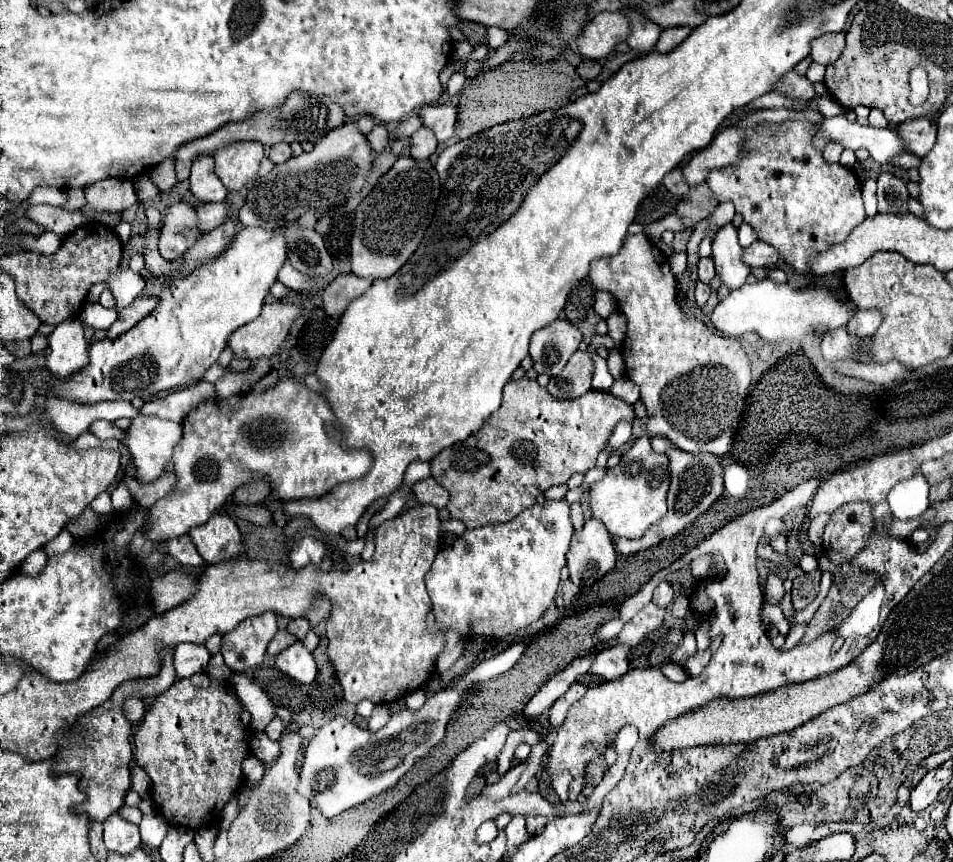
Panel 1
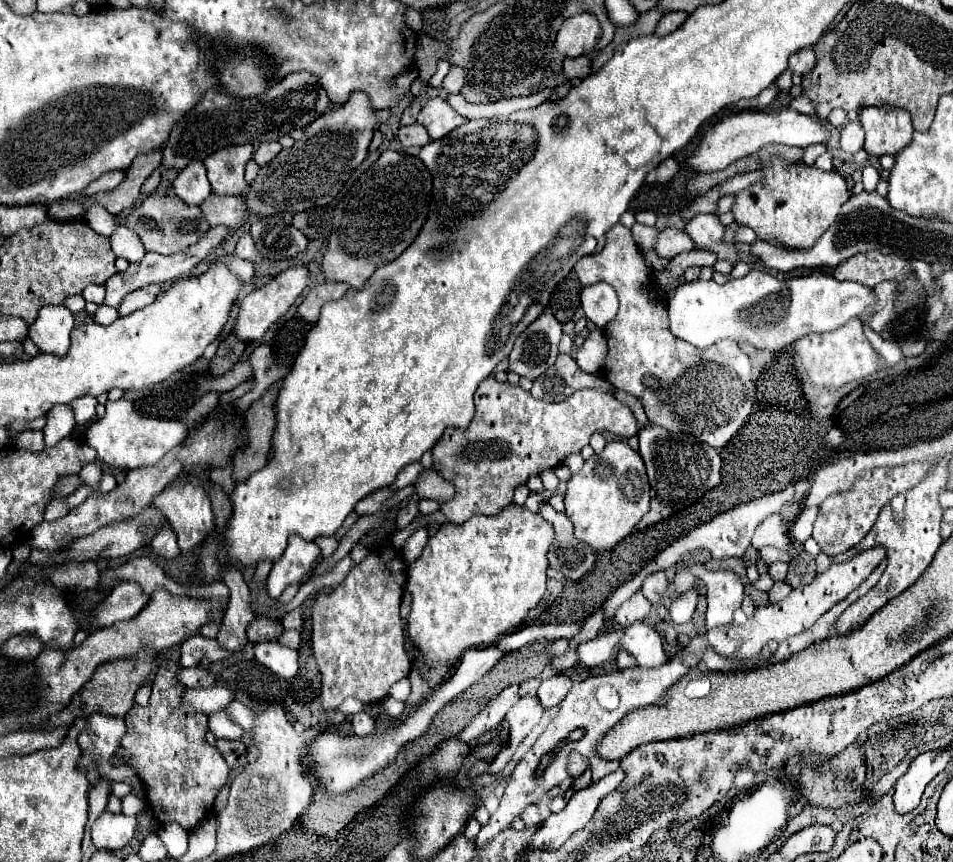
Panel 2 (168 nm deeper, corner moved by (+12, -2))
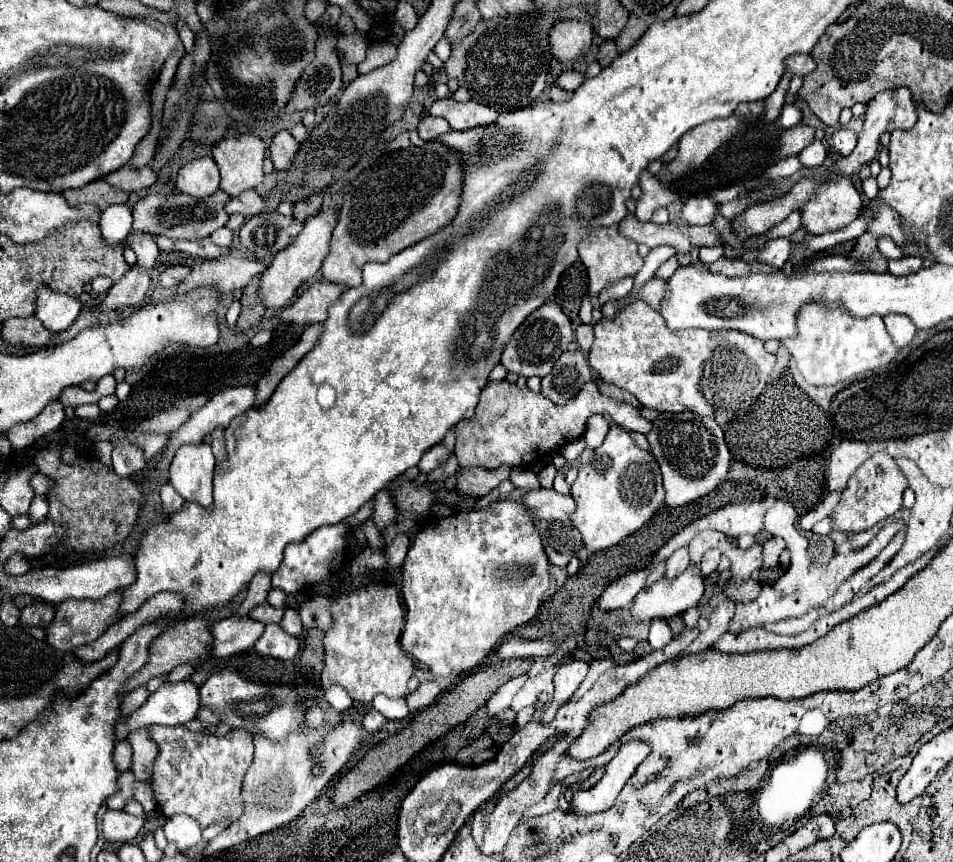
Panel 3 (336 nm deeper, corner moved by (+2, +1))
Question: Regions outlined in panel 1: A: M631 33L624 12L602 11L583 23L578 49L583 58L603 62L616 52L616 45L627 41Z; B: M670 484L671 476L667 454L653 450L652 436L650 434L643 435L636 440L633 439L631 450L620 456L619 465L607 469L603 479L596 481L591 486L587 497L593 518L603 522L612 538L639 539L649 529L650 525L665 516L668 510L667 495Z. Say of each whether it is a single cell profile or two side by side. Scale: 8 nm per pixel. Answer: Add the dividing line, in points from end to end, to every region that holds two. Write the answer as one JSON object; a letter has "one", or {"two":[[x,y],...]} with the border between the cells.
{"A":"one","B":"one"}

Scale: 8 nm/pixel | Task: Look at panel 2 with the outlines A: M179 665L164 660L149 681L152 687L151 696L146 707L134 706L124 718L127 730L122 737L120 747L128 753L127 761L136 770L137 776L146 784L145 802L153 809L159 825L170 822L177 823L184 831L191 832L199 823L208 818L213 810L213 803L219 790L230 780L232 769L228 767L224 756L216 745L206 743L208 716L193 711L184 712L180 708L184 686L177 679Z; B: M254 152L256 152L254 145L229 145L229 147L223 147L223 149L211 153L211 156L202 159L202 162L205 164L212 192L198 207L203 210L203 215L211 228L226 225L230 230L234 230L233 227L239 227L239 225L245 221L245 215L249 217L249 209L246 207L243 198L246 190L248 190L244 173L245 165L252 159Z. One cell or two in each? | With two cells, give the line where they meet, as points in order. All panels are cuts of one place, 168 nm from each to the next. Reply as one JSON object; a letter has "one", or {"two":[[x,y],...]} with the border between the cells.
{"A":"one","B":{"two":[[212,192],[216,194],[240,195],[242,197]]}}

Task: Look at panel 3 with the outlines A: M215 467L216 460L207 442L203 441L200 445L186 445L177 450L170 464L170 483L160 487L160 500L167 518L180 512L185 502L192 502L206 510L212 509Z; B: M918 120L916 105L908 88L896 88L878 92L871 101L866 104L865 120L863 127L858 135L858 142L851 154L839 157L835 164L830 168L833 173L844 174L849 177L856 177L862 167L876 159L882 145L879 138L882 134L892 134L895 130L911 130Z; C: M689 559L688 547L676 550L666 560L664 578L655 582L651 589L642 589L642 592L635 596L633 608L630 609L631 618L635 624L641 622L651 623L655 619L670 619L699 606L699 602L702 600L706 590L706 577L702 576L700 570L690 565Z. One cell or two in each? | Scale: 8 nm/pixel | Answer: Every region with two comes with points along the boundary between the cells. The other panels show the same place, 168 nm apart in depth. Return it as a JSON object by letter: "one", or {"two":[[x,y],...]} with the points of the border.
{"A":{"two":[[171,483],[172,487],[186,501]]},"B":"one","C":{"two":[[689,564],[674,579],[663,579]]}}

